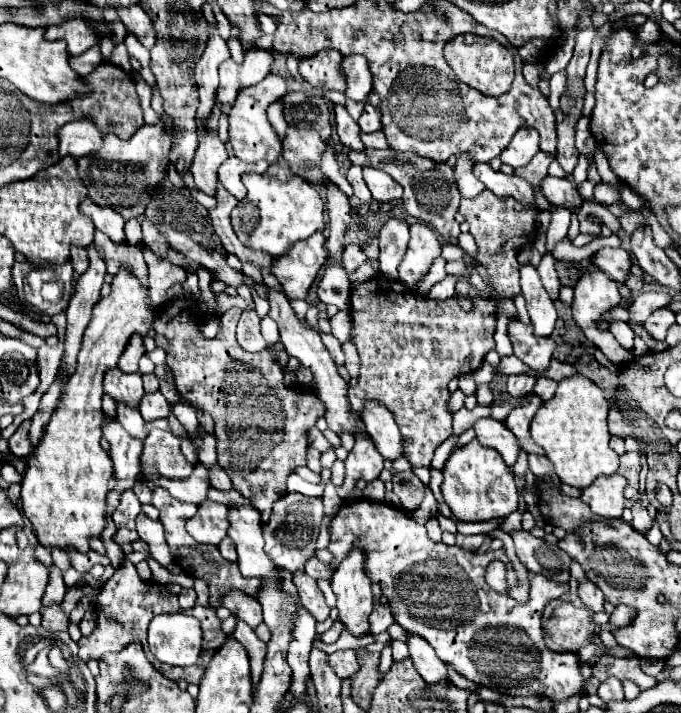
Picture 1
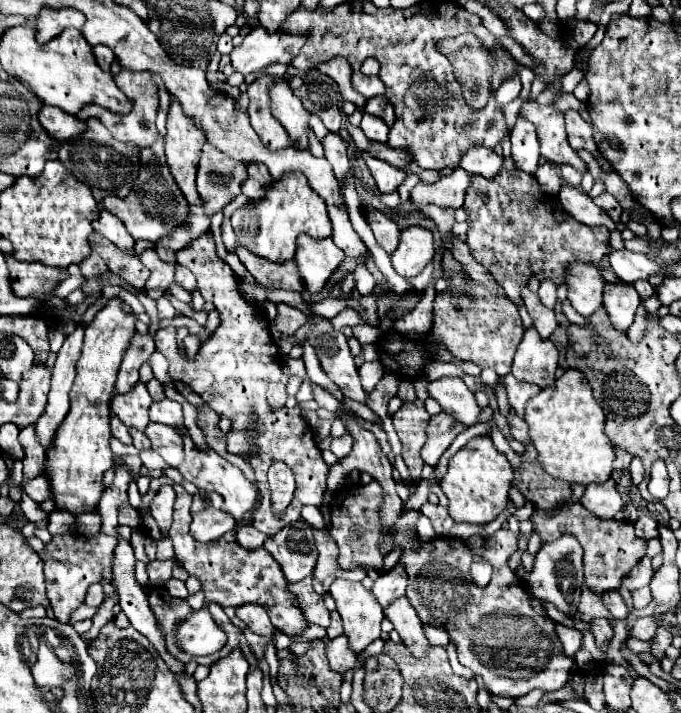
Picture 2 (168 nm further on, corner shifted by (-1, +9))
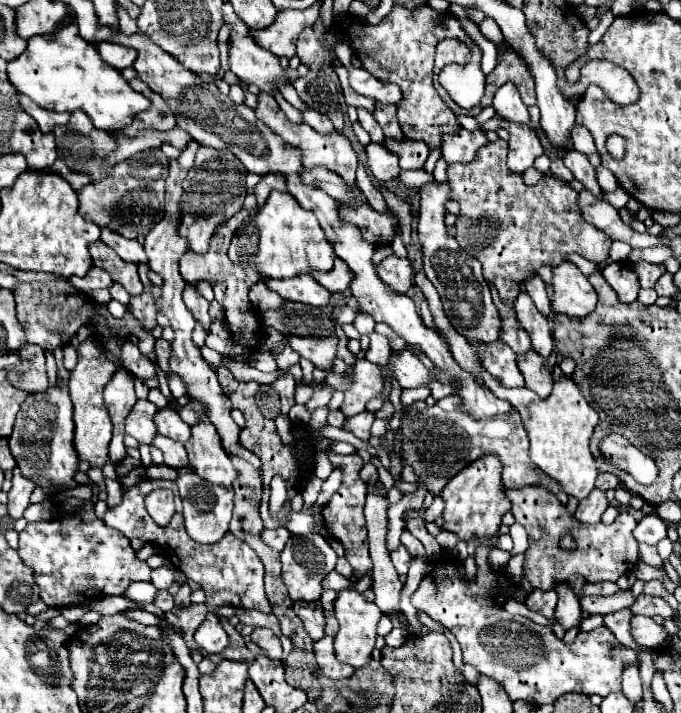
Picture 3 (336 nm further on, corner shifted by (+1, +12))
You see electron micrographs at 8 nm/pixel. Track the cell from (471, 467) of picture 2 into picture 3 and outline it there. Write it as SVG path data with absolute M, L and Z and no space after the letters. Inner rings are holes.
M486 454L474 462L470 462L460 474L448 480L448 484L442 488L442 498L446 502L444 506L444 530L454 532L460 536L460 540L468 540L472 536L478 538L492 538L498 534L498 528L502 524L502 516L510 510L510 500L502 486L502 462L494 454Z

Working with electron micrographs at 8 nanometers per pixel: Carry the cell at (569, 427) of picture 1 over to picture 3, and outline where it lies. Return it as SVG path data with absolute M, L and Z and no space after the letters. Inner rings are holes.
M488 372L484 374L490 390L494 390L498 398L508 400L518 410L530 438L532 462L550 478L560 482L560 486L566 490L568 496L576 496L578 500L586 498L592 492L598 476L596 458L590 452L590 438L594 434L594 426L598 424L598 414L586 402L574 378L562 376L560 380L554 382L552 394L540 400L536 392L528 388L502 388L500 384L496 384L496 378L492 378Z

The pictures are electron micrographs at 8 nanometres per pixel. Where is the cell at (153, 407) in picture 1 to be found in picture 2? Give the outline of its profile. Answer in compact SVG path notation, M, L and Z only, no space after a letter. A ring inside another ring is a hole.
M164 399L160 403L154 403L150 407L150 421L154 423L164 423L172 429L176 429L180 435L186 435L186 427L184 427L184 419L182 419L182 407L176 401Z

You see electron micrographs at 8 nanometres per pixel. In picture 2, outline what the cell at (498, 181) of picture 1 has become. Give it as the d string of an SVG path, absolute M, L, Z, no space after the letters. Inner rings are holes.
M468 147L458 165L464 171L470 171L472 175L492 179L494 175L498 175L498 169L502 167L502 157L488 147Z

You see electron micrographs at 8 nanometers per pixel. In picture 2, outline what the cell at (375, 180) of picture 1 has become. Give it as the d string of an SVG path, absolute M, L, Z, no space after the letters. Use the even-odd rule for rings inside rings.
M362 153L362 157L364 157L364 161L366 161L366 165L368 165L372 177L376 179L378 189L382 193L392 193L406 179L406 173L402 169L392 167L388 163L382 163L380 159L374 159L372 155L366 155L366 153Z

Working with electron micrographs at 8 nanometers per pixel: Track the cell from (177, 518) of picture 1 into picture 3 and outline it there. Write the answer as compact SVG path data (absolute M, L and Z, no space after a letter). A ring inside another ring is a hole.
M144 478L130 490L124 490L124 500L116 508L108 508L104 522L116 530L120 530L126 538L140 538L144 542L156 544L166 556L172 558L172 564L186 574L188 580L194 580L206 590L206 606L210 612L216 612L222 606L232 608L248 608L248 610L260 610L270 612L272 606L268 602L268 596L264 592L264 566L258 558L258 554L238 536L232 532L226 532L224 538L212 546L196 544L184 528L184 516L182 516L182 500L176 494L176 514L170 520L168 526L158 526L144 508L144 496L156 488L176 488L170 480L150 480Z

